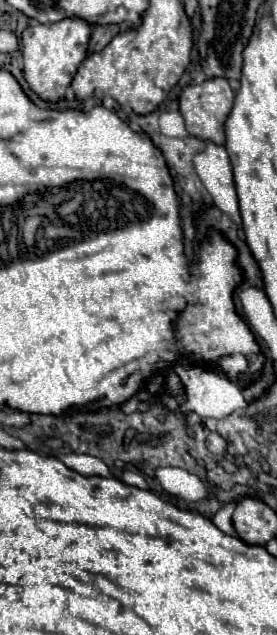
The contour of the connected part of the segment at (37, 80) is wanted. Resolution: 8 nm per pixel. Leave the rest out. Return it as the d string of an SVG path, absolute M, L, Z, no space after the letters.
M64 18L50 26L36 24L28 26L22 34L22 58L24 78L30 88L46 102L58 102L64 98L72 76L86 58L86 46L92 34L92 26L80 18Z

